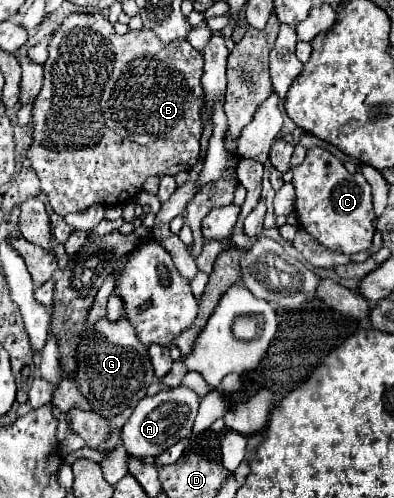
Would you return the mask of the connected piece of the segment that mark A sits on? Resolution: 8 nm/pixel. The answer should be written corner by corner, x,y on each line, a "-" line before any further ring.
187,387
159,391
153,397
141,399
137,403
133,415
121,429
121,441
127,449
127,453
137,459
155,457
155,455
163,453
165,449
169,449
171,445
175,445
177,441
181,441
183,437
187,437
191,433
193,421
197,417
197,409
199,409
199,397

